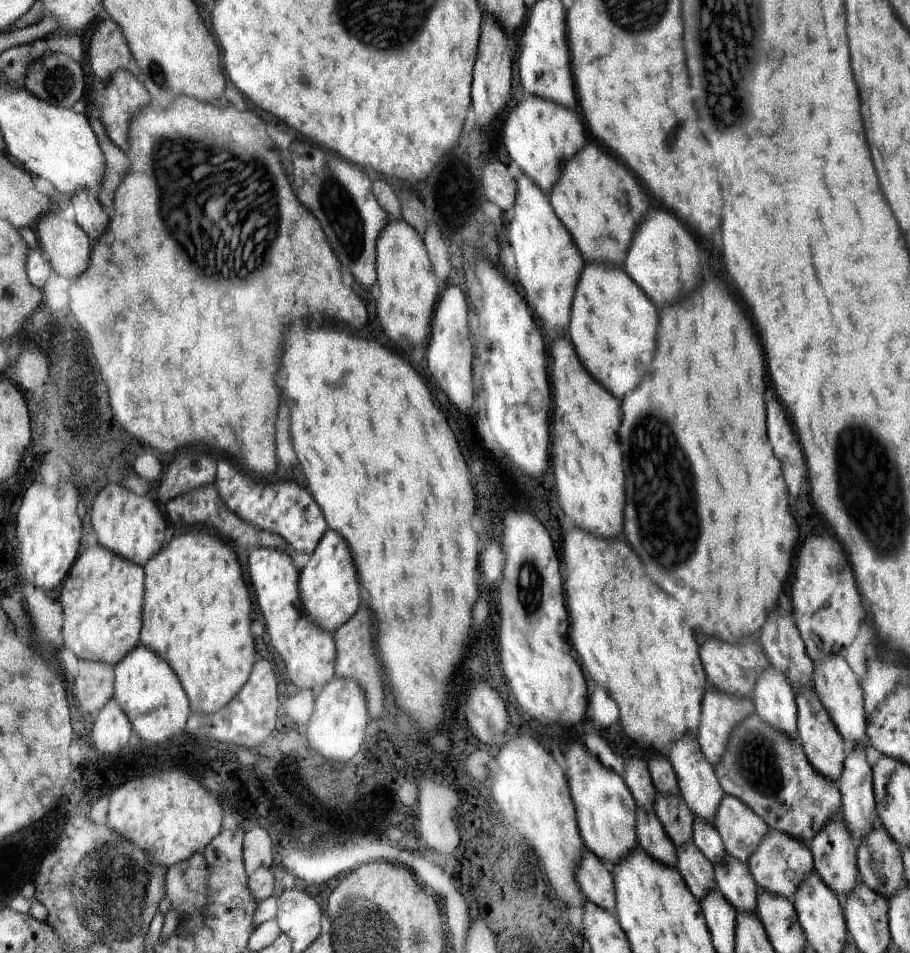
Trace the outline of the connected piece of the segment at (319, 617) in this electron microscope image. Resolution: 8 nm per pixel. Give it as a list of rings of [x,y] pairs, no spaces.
[[[328,528],[311,554],[308,564],[299,572],[299,597],[305,612],[314,625],[318,624],[325,631],[333,633],[359,609],[359,586],[356,566],[344,538]]]

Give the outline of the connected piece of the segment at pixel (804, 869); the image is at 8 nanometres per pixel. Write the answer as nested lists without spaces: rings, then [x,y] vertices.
[[[769,830],[769,835],[751,854],[748,867],[760,890],[792,900],[798,887],[813,872],[814,863],[808,845],[787,834]]]

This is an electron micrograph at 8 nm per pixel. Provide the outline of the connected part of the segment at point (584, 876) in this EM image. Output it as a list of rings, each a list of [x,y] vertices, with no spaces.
[[[585,846],[585,853],[577,867],[577,881],[586,900],[601,906],[616,917],[613,874],[610,867]]]

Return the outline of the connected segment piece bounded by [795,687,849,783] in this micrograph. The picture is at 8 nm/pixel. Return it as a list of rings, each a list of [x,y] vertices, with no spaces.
[[[812,687],[796,691],[795,703],[797,706],[797,739],[805,752],[806,758],[818,774],[838,783],[844,770],[845,758],[848,755],[849,748],[839,735],[833,720],[825,711],[824,705],[820,702]]]

